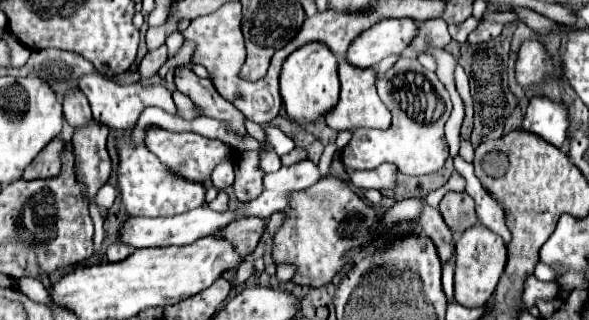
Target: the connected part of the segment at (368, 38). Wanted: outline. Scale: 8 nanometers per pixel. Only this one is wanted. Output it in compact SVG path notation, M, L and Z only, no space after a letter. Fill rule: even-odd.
M381 19L369 27L347 49L345 61L357 69L375 67L389 55L399 55L415 37L417 25L413 19Z

